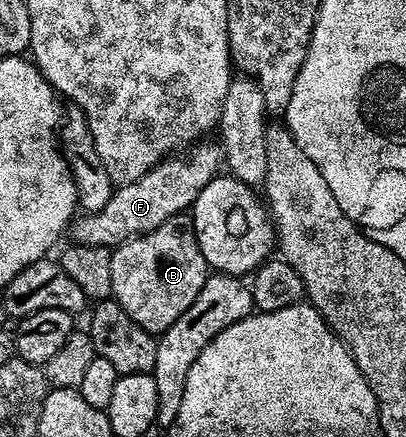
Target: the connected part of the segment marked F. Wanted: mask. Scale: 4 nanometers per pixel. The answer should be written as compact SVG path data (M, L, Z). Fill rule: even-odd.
M195 143L185 154L174 154L160 161L159 164L155 164L154 167L148 170L148 174L136 178L136 182L128 182L115 187L112 198L108 198L108 202L102 210L75 215L68 225L68 236L69 234L71 236L69 239L75 244L104 246L113 250L118 245L125 244L128 240L134 240L137 236L143 236L152 230L169 225L173 221L170 219L173 216L180 215L185 208L186 211L193 209L200 190L204 190L204 186L208 186L208 182L212 182L214 177L219 175L220 169L224 164L221 147L217 143L206 143Z

